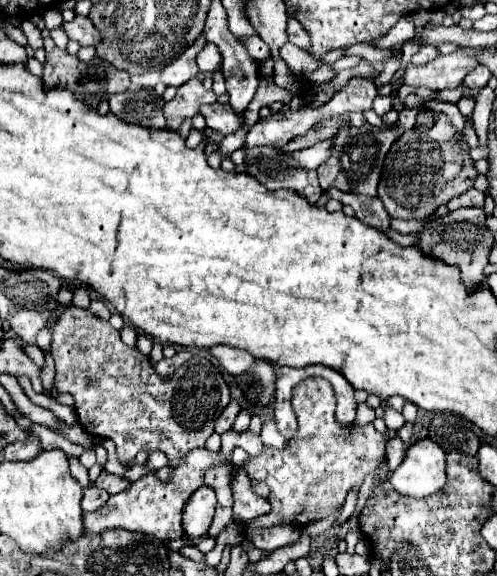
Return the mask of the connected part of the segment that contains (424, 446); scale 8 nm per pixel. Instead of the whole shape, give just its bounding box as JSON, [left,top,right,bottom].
[389,439,447,497]

